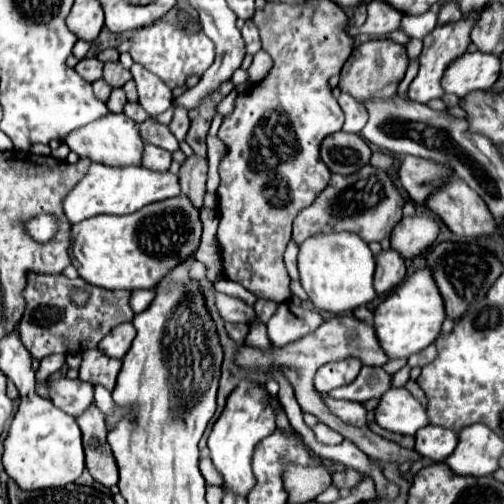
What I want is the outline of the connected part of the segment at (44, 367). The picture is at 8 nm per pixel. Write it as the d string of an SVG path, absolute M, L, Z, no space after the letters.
M49 355L41 361L41 367L37 369L37 381L47 381L55 371L59 371L65 365L65 355Z

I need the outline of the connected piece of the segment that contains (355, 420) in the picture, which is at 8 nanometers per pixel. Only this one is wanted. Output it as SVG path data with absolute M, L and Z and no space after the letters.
M323 395L323 403L327 405L327 409L337 415L341 421L355 425L355 427L363 427L367 425L367 411L361 403L355 401L339 401L339 399L331 399L329 395Z

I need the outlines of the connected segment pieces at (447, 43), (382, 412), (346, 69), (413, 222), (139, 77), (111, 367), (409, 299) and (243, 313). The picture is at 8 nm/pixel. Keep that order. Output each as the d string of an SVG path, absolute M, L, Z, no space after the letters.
M471 11L471 15L467 17L461 17L459 21L455 23L447 23L447 25L437 25L425 39L423 39L423 51L421 51L421 67L419 67L419 73L417 77L411 81L409 85L409 99L411 101L429 101L429 99L439 99L443 95L443 89L441 89L441 77L447 69L447 65L457 59L459 55L463 55L467 51L467 45L471 43L469 39L469 33L477 21L477 15L479 11Z
M391 387L381 397L375 409L375 421L383 429L403 435L415 435L421 427L429 425L427 411L405 387Z
M389 39L383 41L367 41L359 47L353 49L351 57L343 65L339 73L339 87L343 93L349 93L357 101L367 101L367 99L387 99L397 93L397 87L407 71L407 51L403 45L393 43Z
M423 213L403 217L391 231L391 247L395 247L403 259L413 259L437 239L437 233L439 225Z
M133 63L131 67L133 79L137 83L137 91L139 91L139 103L143 105L143 109L147 113L151 113L153 117L157 117L159 113L167 111L173 103L173 95L171 89L151 71L147 71L143 65Z
M89 349L83 353L83 363L79 367L79 379L91 385L103 385L107 391L113 391L119 369L121 369L119 359L111 359L97 349Z
M419 269L411 277L407 277L397 289L393 289L385 301L375 309L375 331L381 347L391 359L409 357L427 345L431 345L441 333L441 325L445 319L443 297L435 287L435 279L431 279L431 271Z
M216 292L216 305L222 318L227 322L248 324L256 318L253 307L245 304L239 298Z

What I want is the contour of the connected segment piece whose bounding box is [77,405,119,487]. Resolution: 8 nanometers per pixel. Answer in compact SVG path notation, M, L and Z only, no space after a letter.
M91 405L83 415L77 419L81 433L83 433L83 447L85 447L85 467L95 481L105 487L113 487L119 481L117 463L113 459L111 447L107 445L107 425L103 413Z

